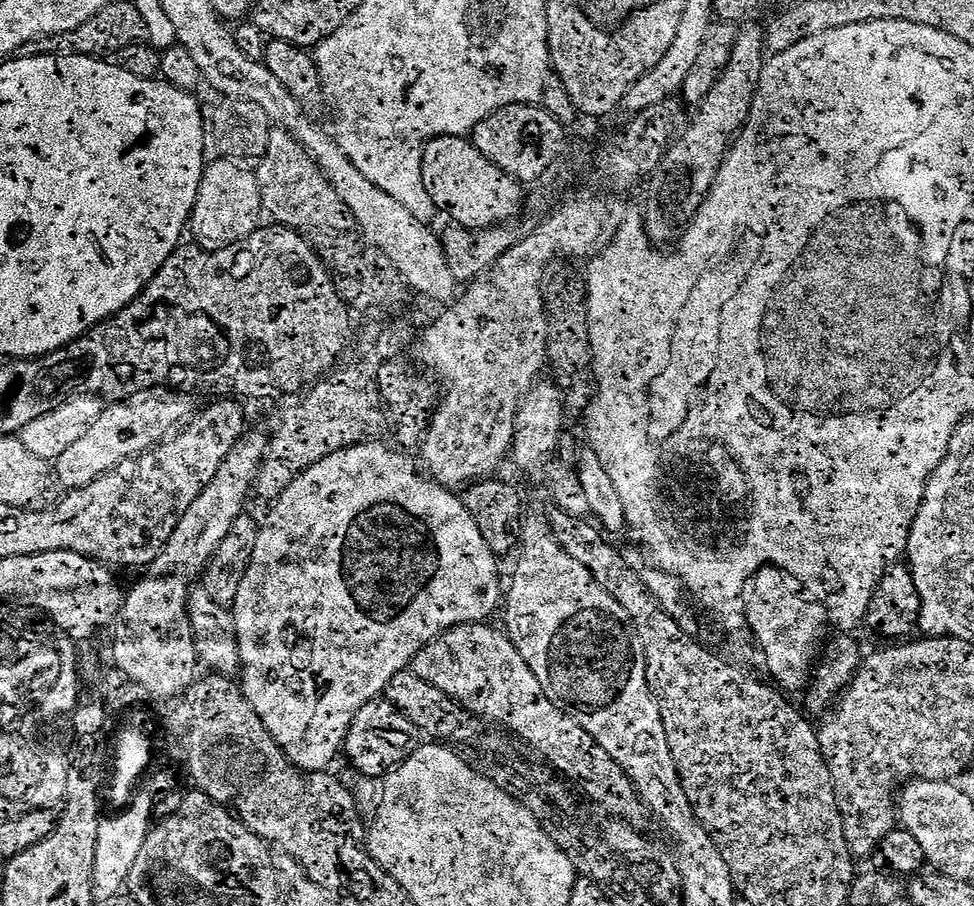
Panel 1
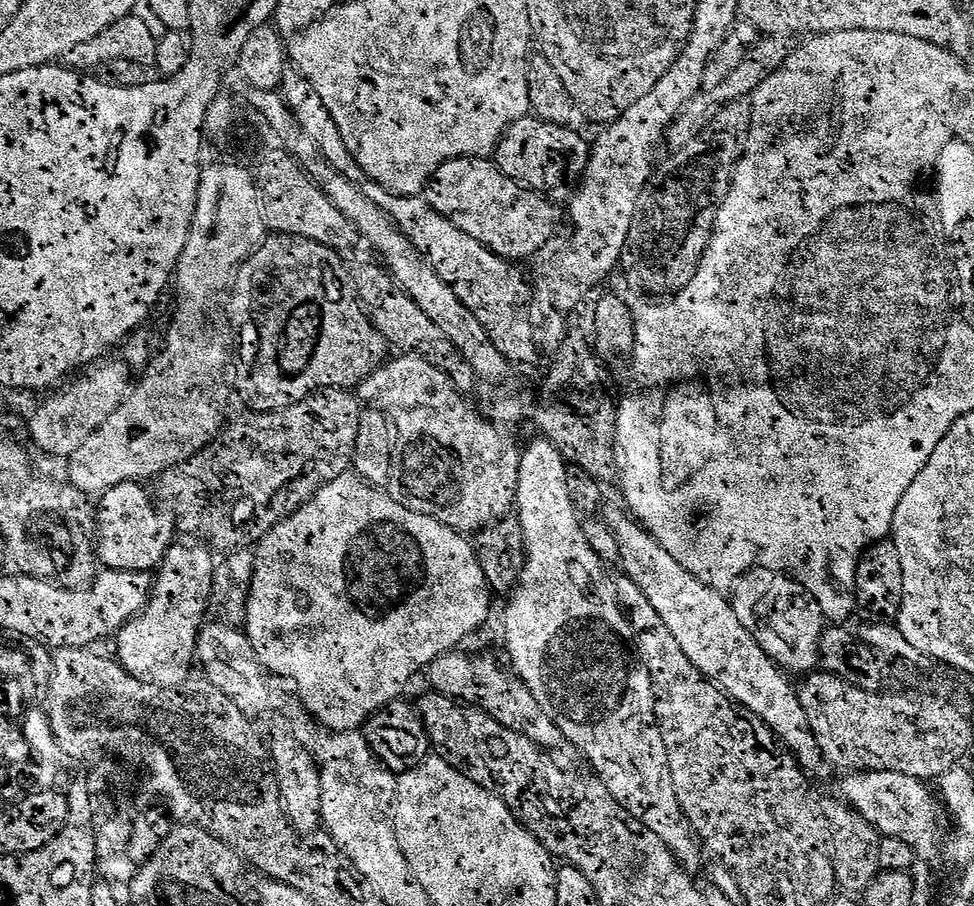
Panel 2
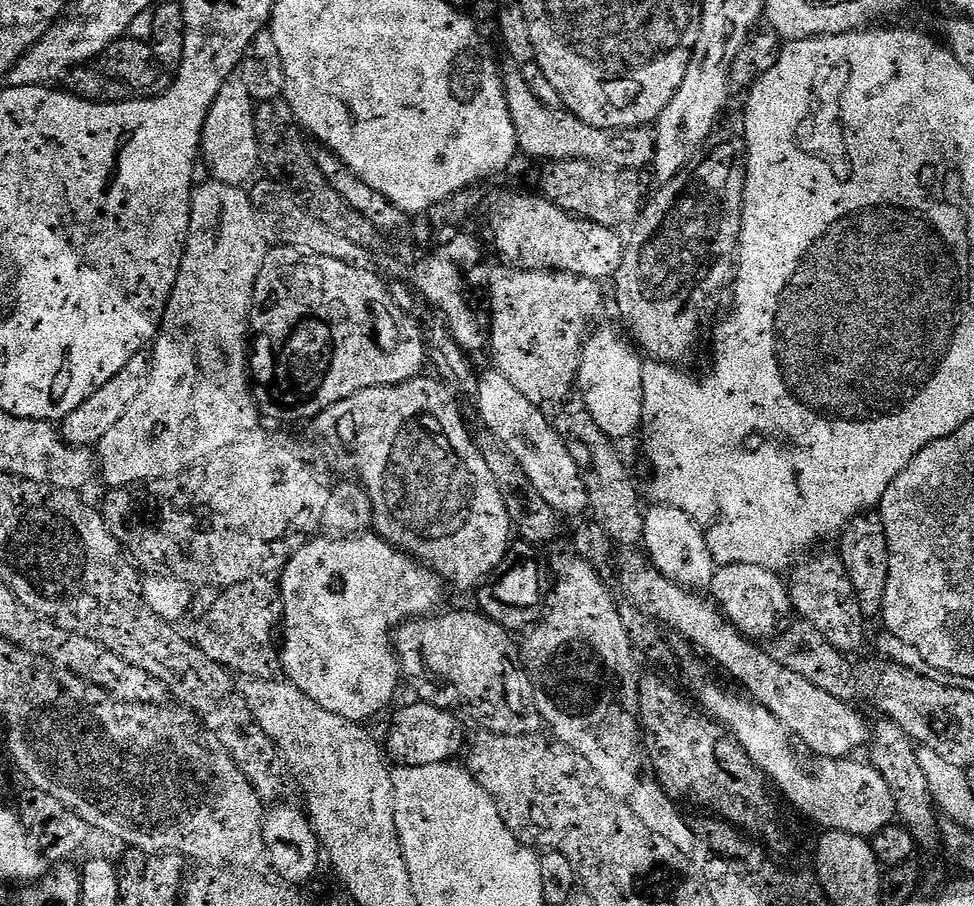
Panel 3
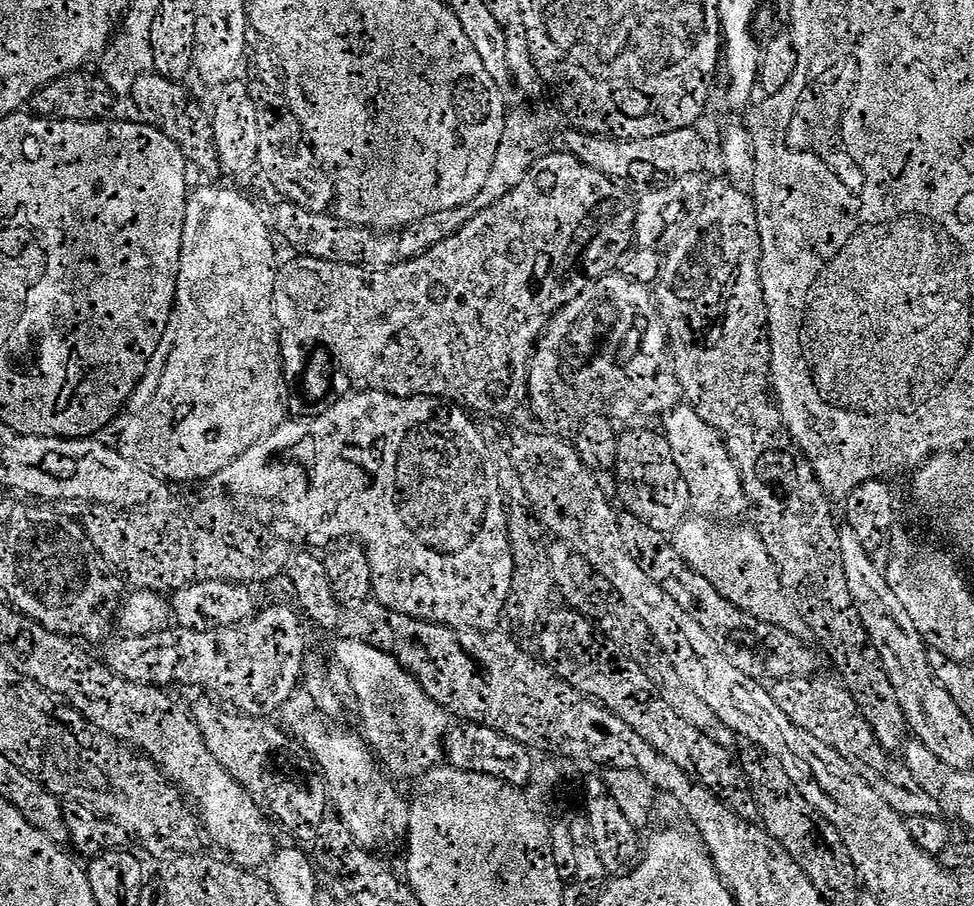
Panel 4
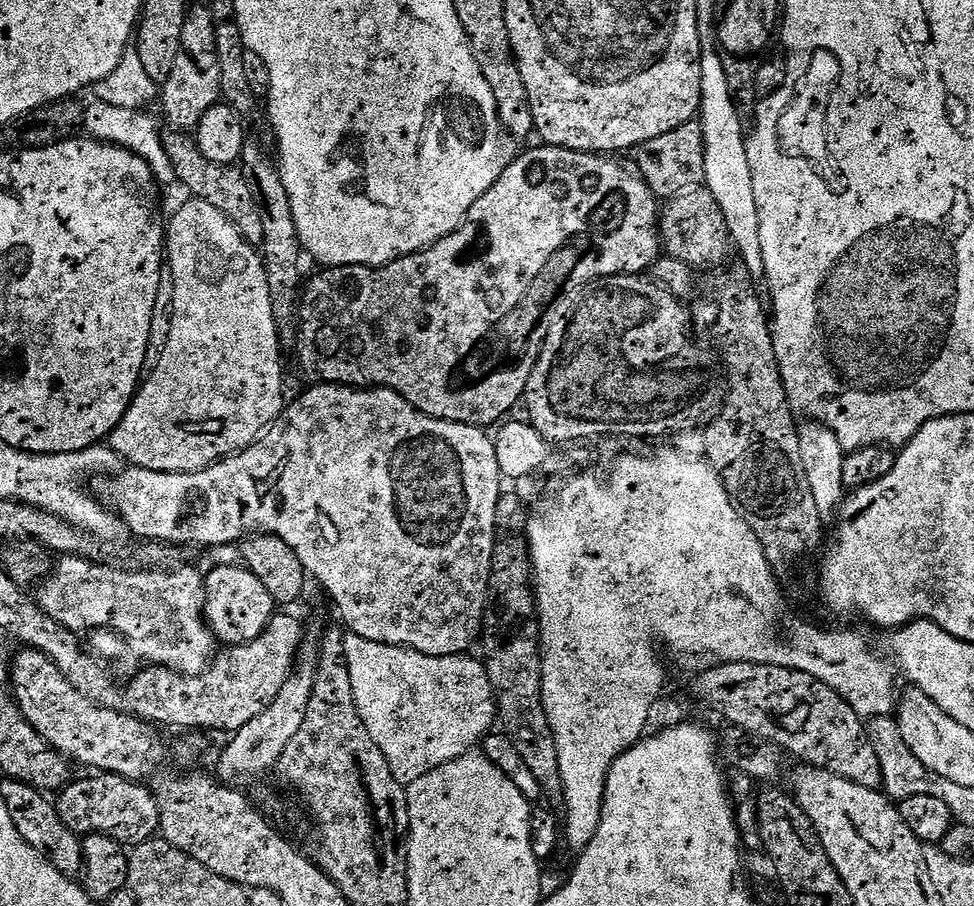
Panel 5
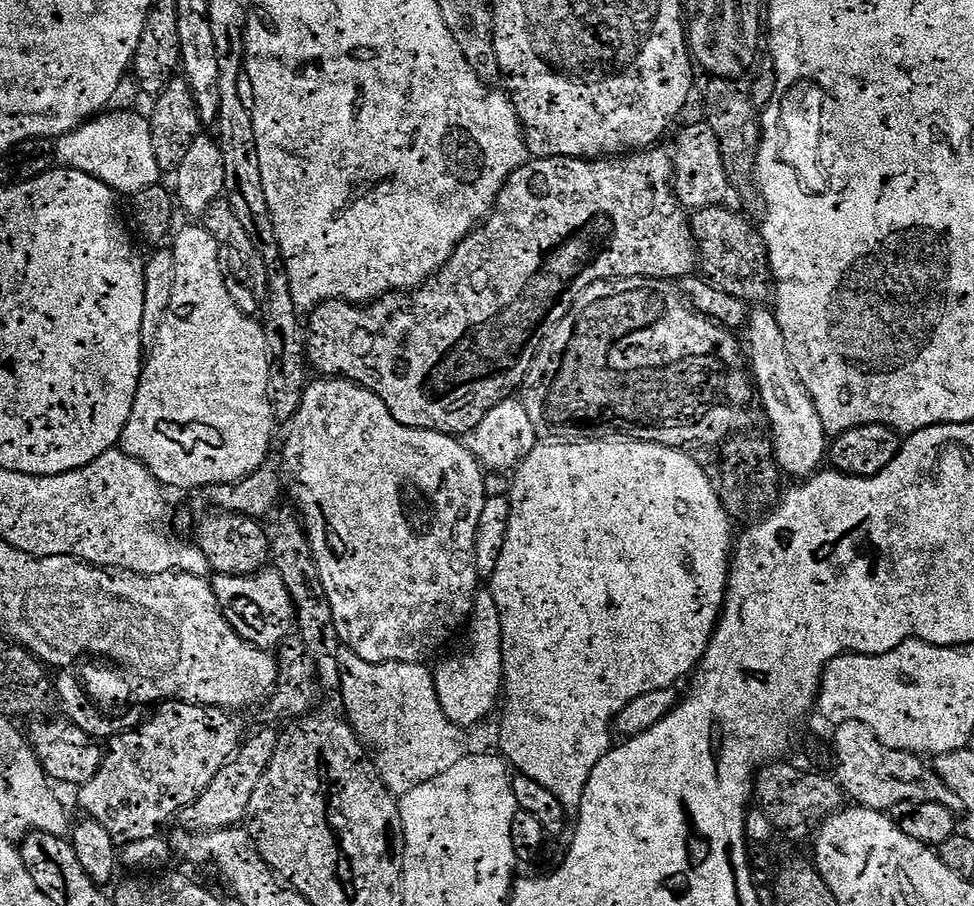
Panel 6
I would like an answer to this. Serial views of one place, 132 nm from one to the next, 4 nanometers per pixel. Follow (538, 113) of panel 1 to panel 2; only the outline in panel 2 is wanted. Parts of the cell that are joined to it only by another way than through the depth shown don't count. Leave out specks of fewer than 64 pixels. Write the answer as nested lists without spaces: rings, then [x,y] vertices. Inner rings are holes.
[[[529,114],[522,117],[504,131],[496,144],[494,163],[502,174],[525,188],[539,193],[549,192],[553,200],[567,201],[567,186],[577,185],[587,168],[590,144],[578,132],[572,132],[560,125],[542,121],[539,117]]]

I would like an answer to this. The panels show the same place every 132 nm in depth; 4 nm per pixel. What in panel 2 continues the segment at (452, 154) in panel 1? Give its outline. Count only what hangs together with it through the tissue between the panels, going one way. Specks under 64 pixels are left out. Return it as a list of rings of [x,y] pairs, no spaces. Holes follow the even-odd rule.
[[[462,156],[446,161],[432,173],[424,197],[458,230],[510,262],[533,259],[555,239],[560,216],[562,220],[561,209],[544,205],[537,193],[502,174],[487,157]]]

